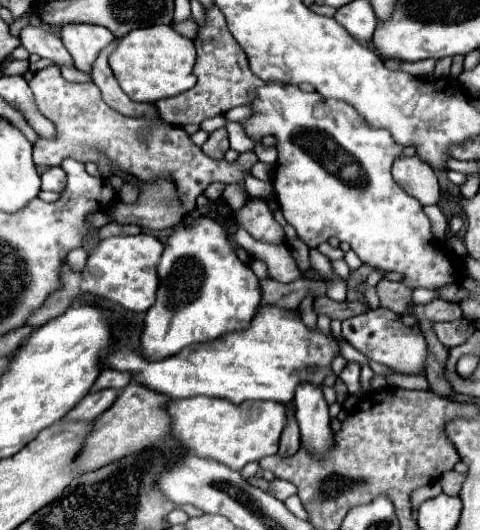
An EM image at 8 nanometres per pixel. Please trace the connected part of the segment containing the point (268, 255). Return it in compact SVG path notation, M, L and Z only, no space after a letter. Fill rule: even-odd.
M244 229L236 231L234 241L244 247L254 259L260 259L268 265L270 277L280 283L290 283L300 277L300 271L296 267L296 261L288 255L288 245L268 245L260 243L254 237L250 237Z

